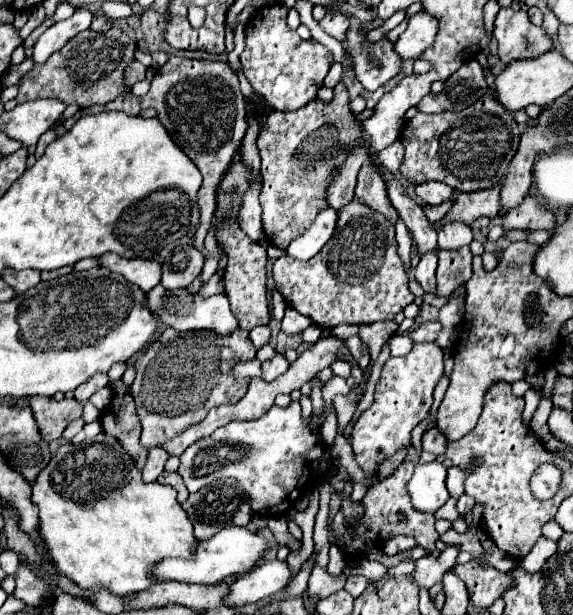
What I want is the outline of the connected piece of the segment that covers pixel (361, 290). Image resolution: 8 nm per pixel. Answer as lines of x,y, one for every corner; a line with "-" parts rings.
357,200
339,210
337,228
317,256
307,262
283,256
273,264
273,278
291,308
327,330
339,324
393,320
415,298
407,288
405,268
397,256
393,224

